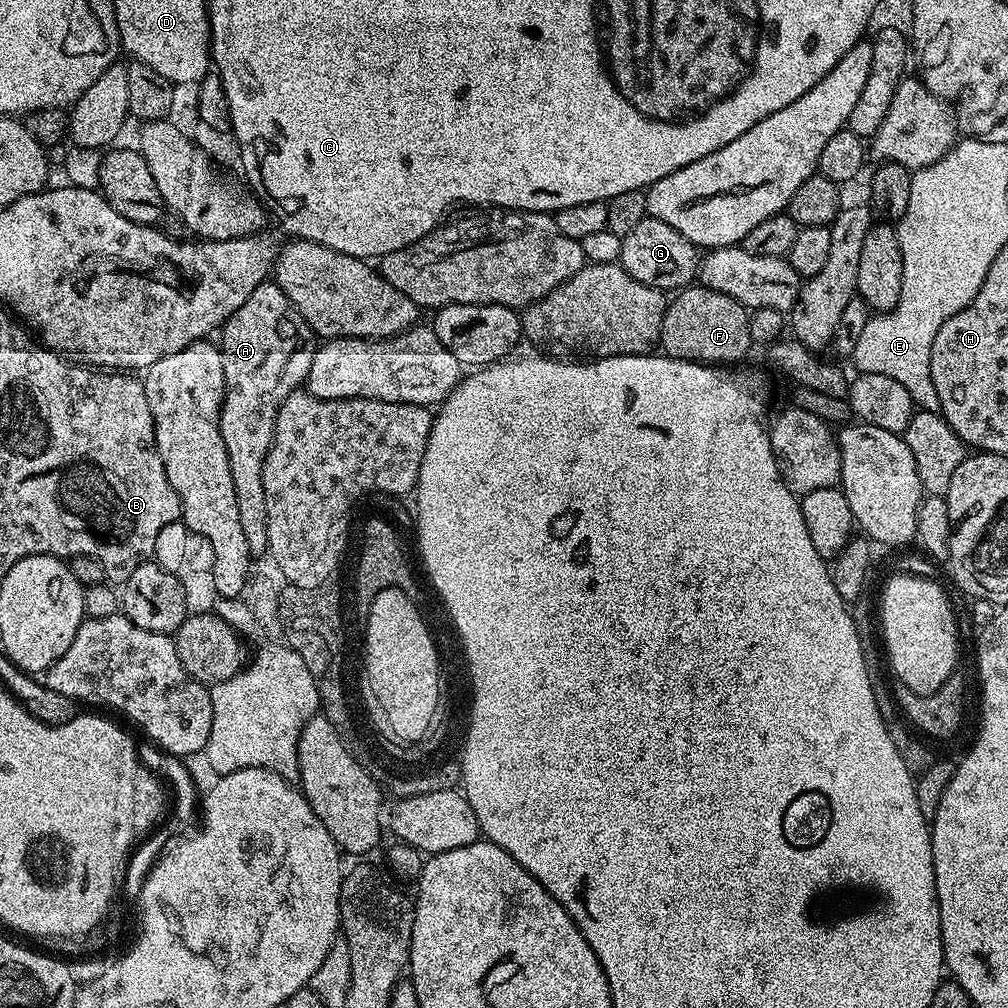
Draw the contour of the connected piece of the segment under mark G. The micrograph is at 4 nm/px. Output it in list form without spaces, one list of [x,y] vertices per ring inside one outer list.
[[[646,215],[634,230],[622,237],[619,265],[638,282],[661,290],[679,290],[689,287],[697,279],[702,256],[695,244],[691,244],[674,226],[658,222],[658,218]]]

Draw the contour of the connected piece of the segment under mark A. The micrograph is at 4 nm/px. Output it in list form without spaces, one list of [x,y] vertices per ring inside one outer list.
[[[275,282],[259,284],[234,310],[234,314],[219,329],[218,347],[222,354],[224,371],[224,401],[220,407],[220,429],[230,458],[230,475],[234,478],[234,498],[238,498],[238,519],[253,557],[260,558],[268,552],[268,519],[266,518],[266,489],[262,487],[262,466],[276,432],[276,415],[288,395],[297,391],[307,381],[310,362],[314,362],[318,344],[310,325],[301,318],[298,310],[282,294]]]

